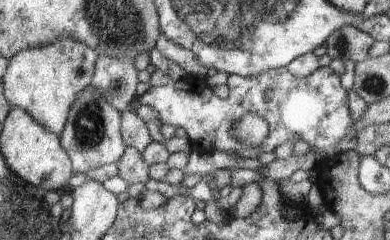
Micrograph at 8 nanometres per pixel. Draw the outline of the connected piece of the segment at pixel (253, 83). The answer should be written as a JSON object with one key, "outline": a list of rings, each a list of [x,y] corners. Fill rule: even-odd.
{"outline":[[[328,66],[319,67],[315,72],[306,77],[295,76],[287,67],[279,67],[273,71],[263,72],[262,75],[242,77],[239,75],[228,75],[227,85],[230,93],[227,99],[220,99],[212,89],[205,83],[204,78],[186,76],[177,82],[173,81],[166,85],[151,87],[139,97],[140,104],[151,106],[159,115],[164,126],[171,125],[175,129],[185,130],[193,149],[200,153],[209,153],[214,150],[227,153],[238,152],[246,158],[255,158],[263,152],[273,152],[279,145],[295,143],[303,140],[310,146],[310,150],[318,153],[318,163],[325,158],[334,158],[337,154],[347,151],[355,151],[356,135],[352,135],[354,120],[349,116],[347,106],[347,90],[341,86],[341,78]],[[253,113],[263,117],[270,125],[270,131],[266,141],[258,145],[250,145],[236,137],[234,124],[244,115]]]}

